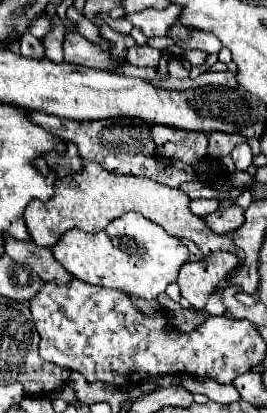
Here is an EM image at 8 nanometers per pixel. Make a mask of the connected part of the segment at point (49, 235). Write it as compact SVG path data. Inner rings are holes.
M84 160L82 170L74 172L71 186L65 186L64 181L64 178L56 178L54 196L50 200L46 200L46 202L32 200L26 206L24 220L26 220L32 240L38 246L52 248L58 242L60 234L66 230L72 230L72 228L80 228L86 232L98 232L112 218L118 218L128 210L136 210L136 212L144 214L144 218L162 226L170 236L180 238L180 240L182 238L192 240L204 256L210 256L212 252L218 252L218 250L230 250L230 252L238 254L240 264L244 262L244 252L234 246L230 236L220 236L220 234L210 232L210 228L202 222L202 218L198 218L190 212L190 206L188 206L190 198L180 188L170 188L170 186L152 182L148 178L138 178L138 176L116 176L92 160Z

